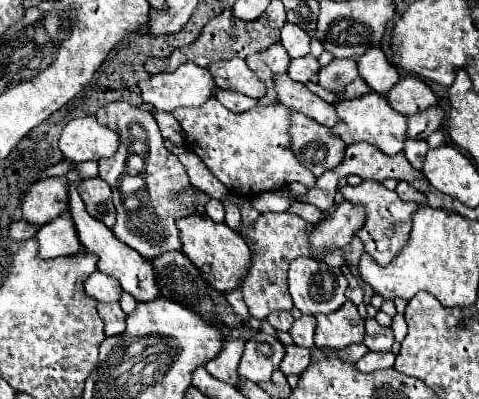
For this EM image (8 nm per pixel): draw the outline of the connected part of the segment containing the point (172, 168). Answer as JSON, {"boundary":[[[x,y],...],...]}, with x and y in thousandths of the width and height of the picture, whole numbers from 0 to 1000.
{"boundary":[[[228,256],[203,276],[203,306],[248,336],[244,381],[232,396],[207,401],[207,446],[215,446],[232,466],[236,511],[244,521],[244,561],[236,566],[236,586],[253,607],[261,607],[269,622],[286,627],[307,652],[319,652],[353,627],[374,627],[378,596],[374,596],[374,571],[370,571],[365,551],[390,541],[403,526],[374,511],[365,501],[365,481],[395,466],[395,441],[390,441],[382,411],[374,406],[374,396],[344,371],[340,341],[332,331],[324,296],[315,291],[315,281],[286,271],[286,266],[273,266],[269,256]]]}

